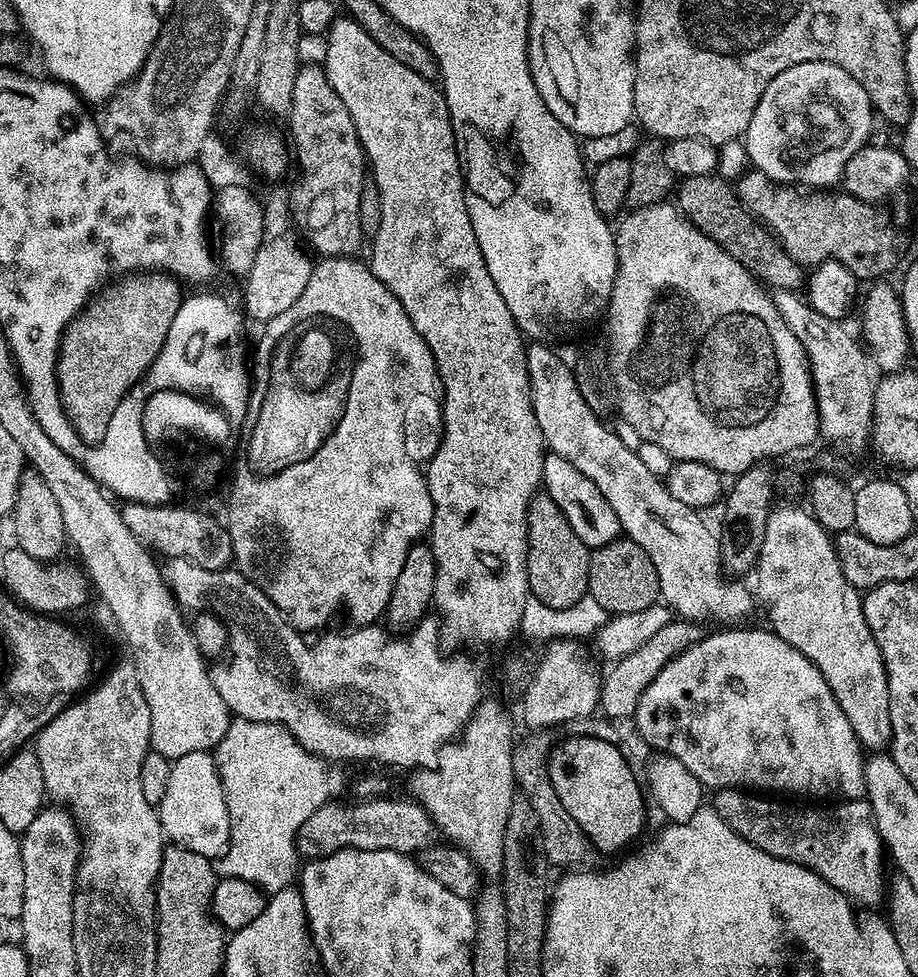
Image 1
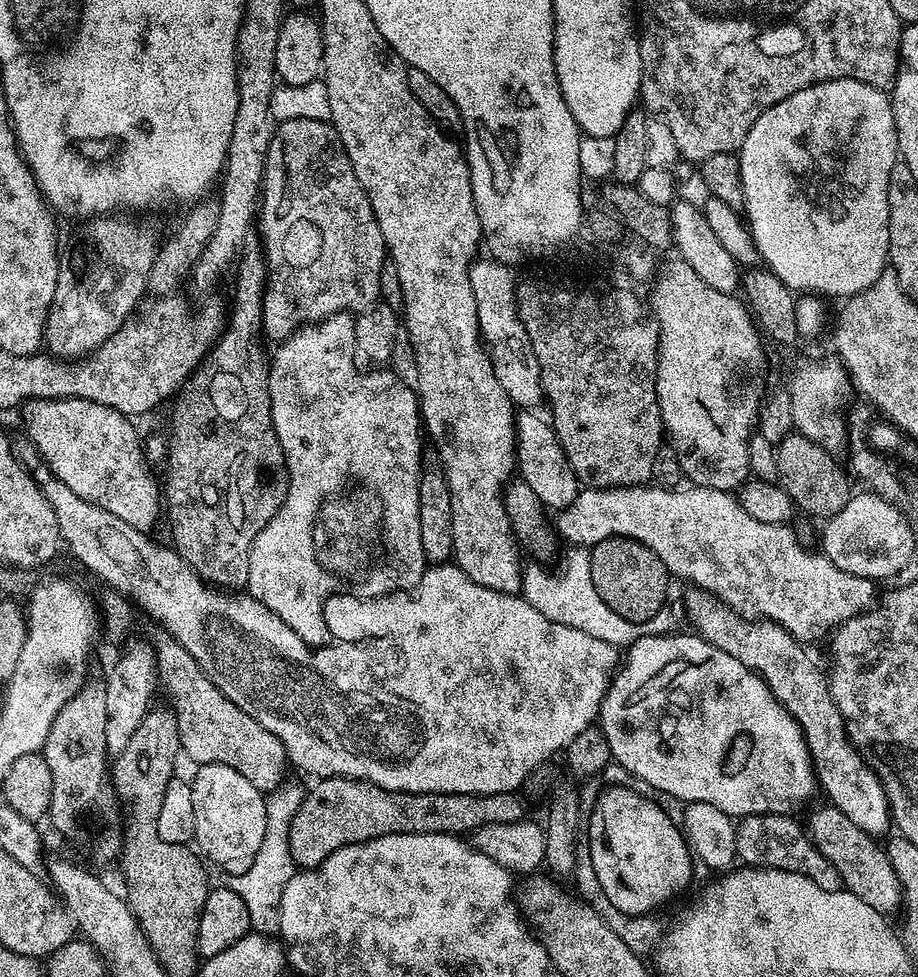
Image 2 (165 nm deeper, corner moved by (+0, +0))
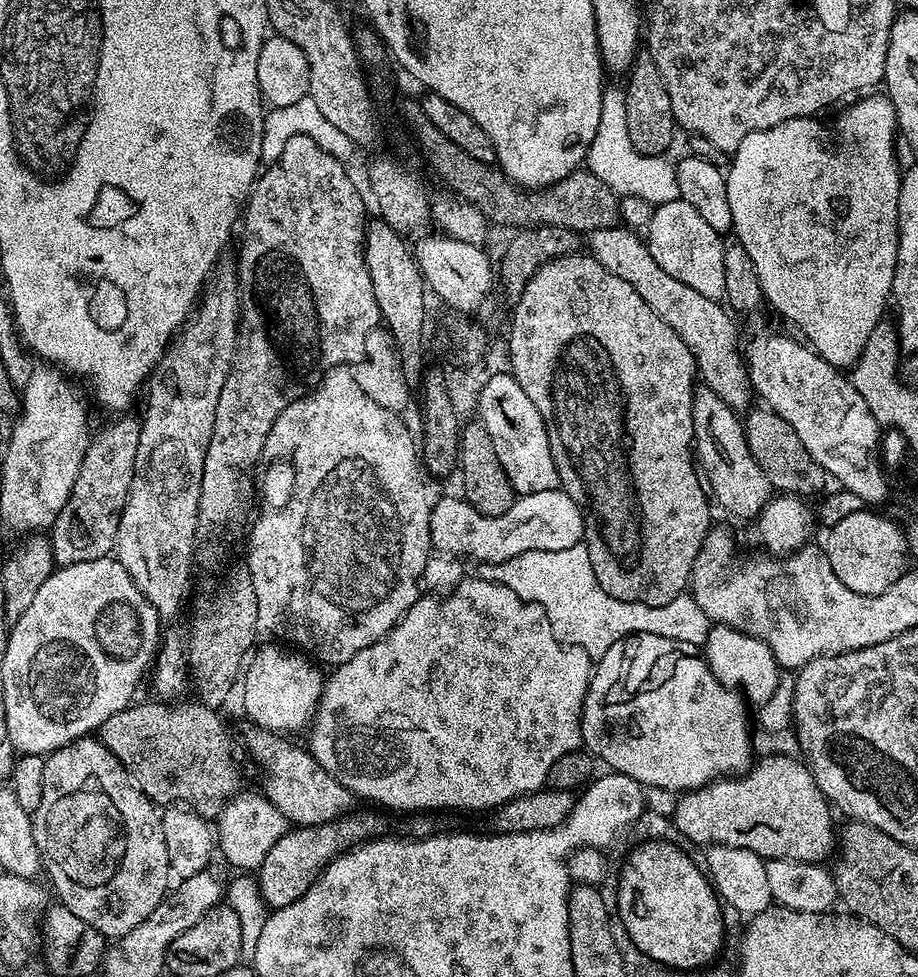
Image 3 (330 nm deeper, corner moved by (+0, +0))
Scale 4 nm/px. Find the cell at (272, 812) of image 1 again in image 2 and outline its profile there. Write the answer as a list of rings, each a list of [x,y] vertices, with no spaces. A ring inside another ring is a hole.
[[[291,807],[267,809],[267,828],[252,864],[246,871],[235,873],[230,880],[230,887],[240,895],[242,902],[246,902],[253,932],[276,934],[280,930],[280,895],[286,882],[294,874],[292,855],[288,846],[288,823],[292,820],[292,813]]]

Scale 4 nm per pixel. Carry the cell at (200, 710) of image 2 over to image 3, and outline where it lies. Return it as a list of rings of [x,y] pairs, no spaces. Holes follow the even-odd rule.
[[[248,726],[244,732],[244,744],[252,760],[268,775],[262,787],[262,795],[287,817],[289,825],[313,828],[326,822],[341,820],[358,804],[358,797],[342,786],[334,774],[330,774],[312,756],[307,747],[291,744],[287,735],[265,728]]]

